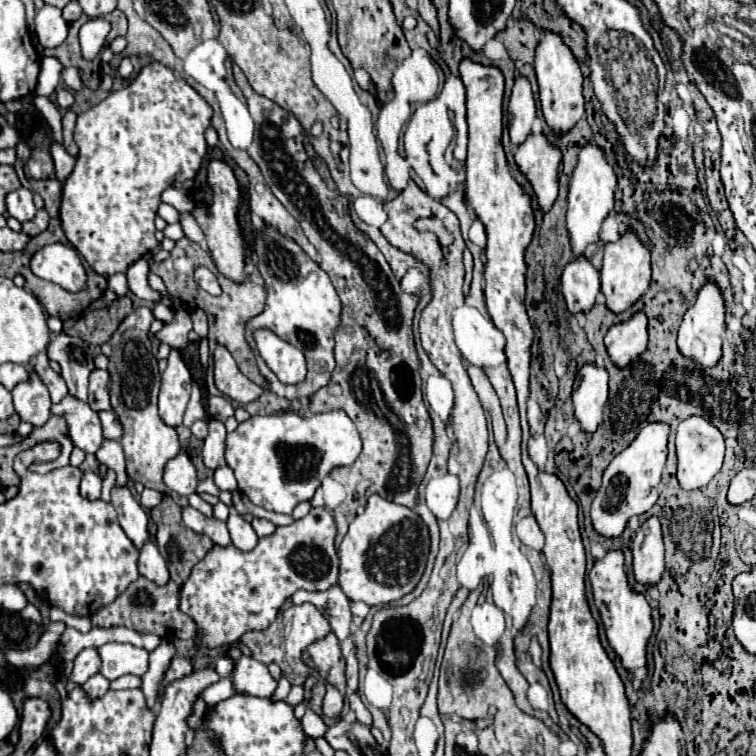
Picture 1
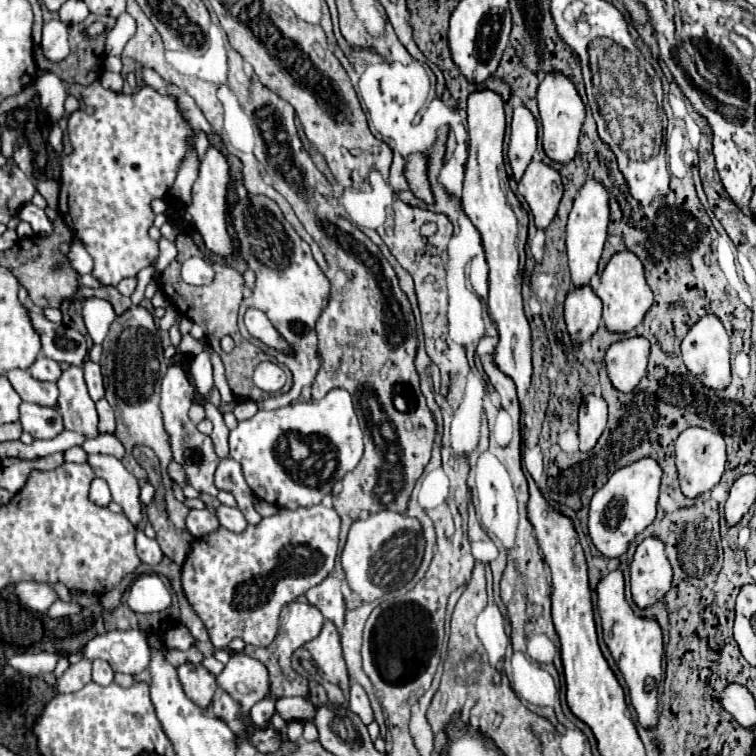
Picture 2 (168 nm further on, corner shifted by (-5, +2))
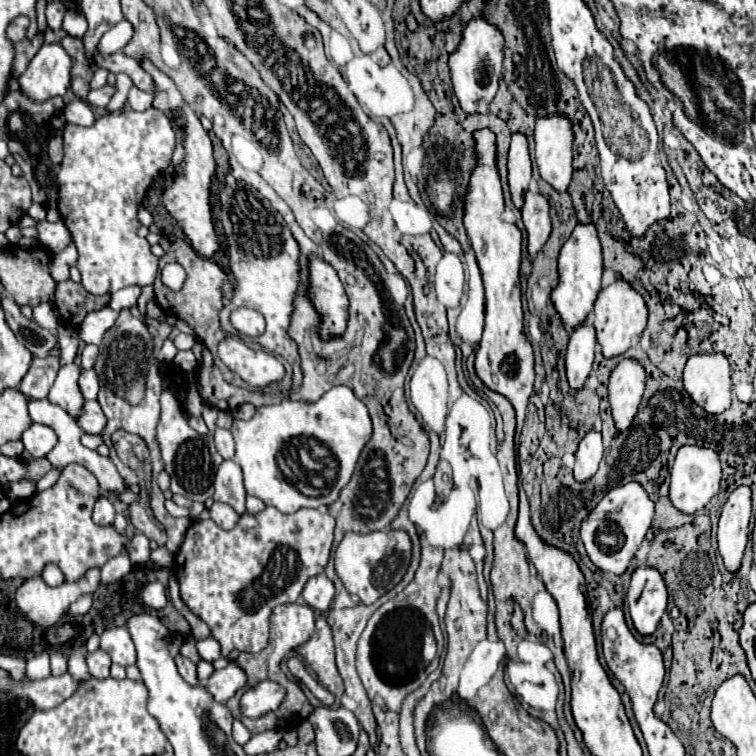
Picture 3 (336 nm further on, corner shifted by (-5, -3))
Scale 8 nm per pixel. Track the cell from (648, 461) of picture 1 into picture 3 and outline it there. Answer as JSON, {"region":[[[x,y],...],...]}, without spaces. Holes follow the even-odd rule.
{"region":[[[631,481],[621,487],[613,487],[599,503],[597,507],[587,515],[587,519],[581,525],[581,539],[587,549],[589,559],[605,573],[621,575],[629,561],[633,559],[637,547],[641,545],[647,529],[653,521],[653,501],[647,495],[647,491],[641,487],[641,483]]]}

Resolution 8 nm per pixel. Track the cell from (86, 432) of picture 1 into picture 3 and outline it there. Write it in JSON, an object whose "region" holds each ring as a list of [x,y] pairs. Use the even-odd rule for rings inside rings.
{"region":[[[75,363],[63,365],[47,397],[51,403],[57,403],[75,419],[83,415],[83,405],[85,405],[77,379],[79,379],[79,367]]]}

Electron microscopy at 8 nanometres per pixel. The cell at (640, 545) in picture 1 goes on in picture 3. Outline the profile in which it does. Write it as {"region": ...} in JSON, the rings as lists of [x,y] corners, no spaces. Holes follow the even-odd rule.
{"region":[[[637,567],[627,589],[627,605],[635,629],[651,635],[667,607],[667,587],[655,567]]]}

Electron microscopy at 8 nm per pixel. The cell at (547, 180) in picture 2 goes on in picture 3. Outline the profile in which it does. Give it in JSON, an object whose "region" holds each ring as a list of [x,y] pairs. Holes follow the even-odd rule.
{"region":[[[527,191],[521,213],[523,213],[525,229],[527,229],[527,249],[531,257],[539,253],[539,249],[547,243],[551,235],[551,213],[549,211],[551,211],[549,199],[543,193]]]}

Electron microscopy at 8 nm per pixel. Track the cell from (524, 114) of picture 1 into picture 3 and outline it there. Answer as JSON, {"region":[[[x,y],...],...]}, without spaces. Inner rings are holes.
{"region":[[[517,131],[511,137],[511,147],[509,147],[509,189],[511,189],[511,199],[517,209],[523,205],[525,191],[531,181],[531,157],[529,157],[529,143],[527,135]]]}

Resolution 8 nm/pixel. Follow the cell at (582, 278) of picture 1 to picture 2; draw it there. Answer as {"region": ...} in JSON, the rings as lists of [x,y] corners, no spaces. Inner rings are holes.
{"region":[[[591,286],[573,288],[565,300],[565,322],[573,346],[585,344],[601,324],[601,300]]]}

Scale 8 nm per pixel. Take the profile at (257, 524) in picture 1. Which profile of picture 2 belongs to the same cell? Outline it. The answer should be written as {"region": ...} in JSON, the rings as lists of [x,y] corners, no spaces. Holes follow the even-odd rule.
{"region":[[[223,458],[219,462],[217,472],[215,472],[215,486],[217,486],[217,490],[227,490],[235,496],[237,508],[243,512],[243,516],[249,524],[257,524],[261,520],[261,516],[253,508],[255,498],[243,478],[241,464],[237,464],[233,458]]]}

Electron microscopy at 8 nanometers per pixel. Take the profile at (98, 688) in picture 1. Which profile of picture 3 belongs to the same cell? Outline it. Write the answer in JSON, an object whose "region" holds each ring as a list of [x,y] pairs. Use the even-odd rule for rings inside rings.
{"region":[[[97,649],[95,653],[91,653],[87,657],[87,667],[89,667],[89,675],[95,679],[107,679],[109,677],[109,667],[111,667],[111,659],[107,653],[103,653],[101,649]]]}

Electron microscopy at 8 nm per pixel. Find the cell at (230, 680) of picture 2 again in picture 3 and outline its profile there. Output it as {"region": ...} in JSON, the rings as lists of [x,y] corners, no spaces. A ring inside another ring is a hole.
{"region":[[[229,663],[225,669],[215,671],[209,677],[207,683],[207,691],[215,697],[215,701],[225,703],[229,701],[241,687],[245,687],[247,683],[247,673],[237,665],[237,663]]]}

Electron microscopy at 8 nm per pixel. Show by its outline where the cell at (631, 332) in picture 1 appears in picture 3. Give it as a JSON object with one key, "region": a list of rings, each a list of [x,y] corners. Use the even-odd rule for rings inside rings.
{"region":[[[621,359],[609,377],[609,403],[619,431],[627,431],[645,389],[645,369],[637,359]]]}

